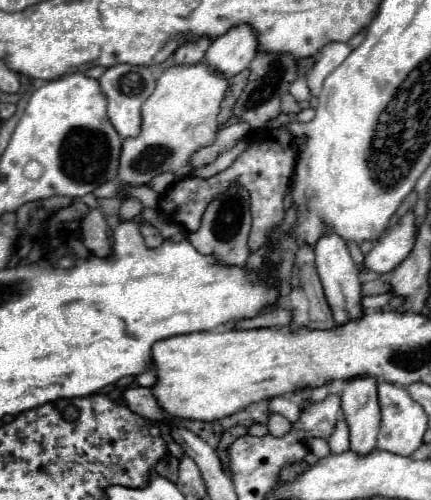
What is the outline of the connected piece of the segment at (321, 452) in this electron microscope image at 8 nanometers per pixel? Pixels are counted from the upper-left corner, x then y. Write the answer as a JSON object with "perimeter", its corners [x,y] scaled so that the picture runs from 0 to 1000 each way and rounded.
{"perimeter":[[[712,876],[708,884],[712,884],[712,892],[722,896],[722,904],[726,904],[735,916],[749,916],[749,912],[759,912],[759,908],[768,904],[763,892],[759,892],[759,884],[745,880],[745,876]]]}

